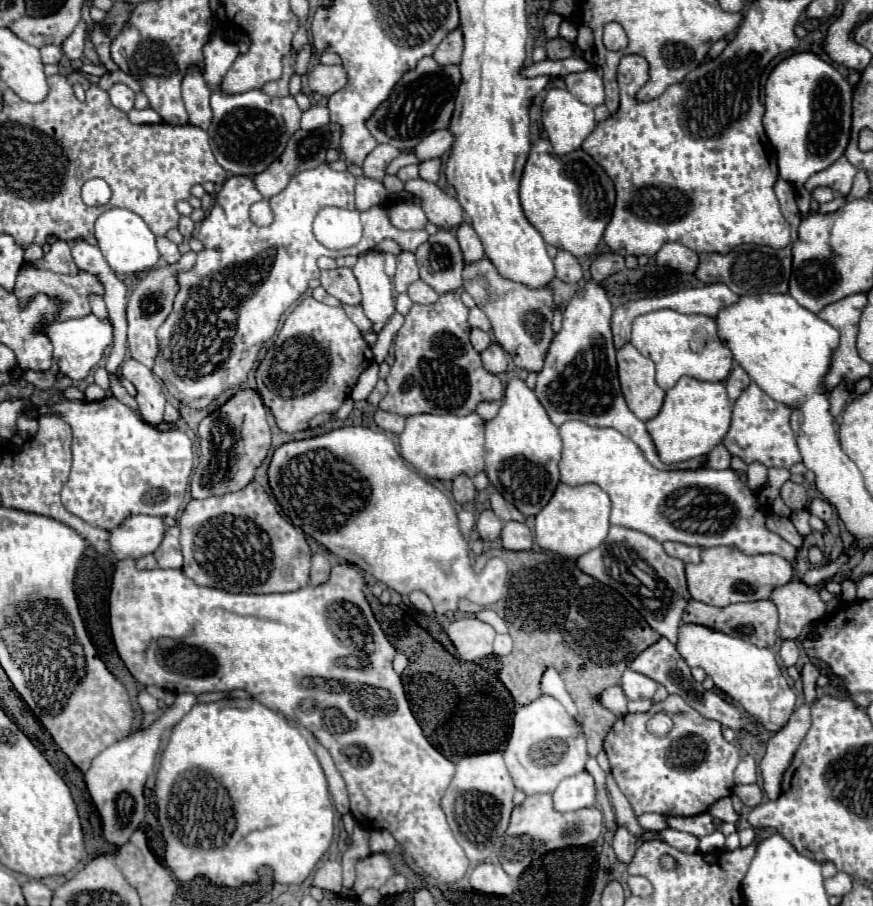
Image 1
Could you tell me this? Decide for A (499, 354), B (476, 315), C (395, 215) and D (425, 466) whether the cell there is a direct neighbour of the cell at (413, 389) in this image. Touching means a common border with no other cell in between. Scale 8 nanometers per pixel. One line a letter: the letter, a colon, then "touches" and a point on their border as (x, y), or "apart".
A: touches (485, 368)
B: touches (467, 318)
C: apart
D: touches (440, 414)

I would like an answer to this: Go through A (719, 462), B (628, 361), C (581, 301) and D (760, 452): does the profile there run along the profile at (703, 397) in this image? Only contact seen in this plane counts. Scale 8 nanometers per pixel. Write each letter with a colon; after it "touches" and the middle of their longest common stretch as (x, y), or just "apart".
A: touches (714, 446)
B: touches (659, 409)
C: touches (654, 445)
D: touches (730, 421)

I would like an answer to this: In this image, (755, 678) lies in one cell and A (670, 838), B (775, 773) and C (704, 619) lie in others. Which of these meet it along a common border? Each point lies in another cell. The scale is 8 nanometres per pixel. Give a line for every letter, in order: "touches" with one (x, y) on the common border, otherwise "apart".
A: apart
B: touches (787, 722)
C: touches (723, 632)

